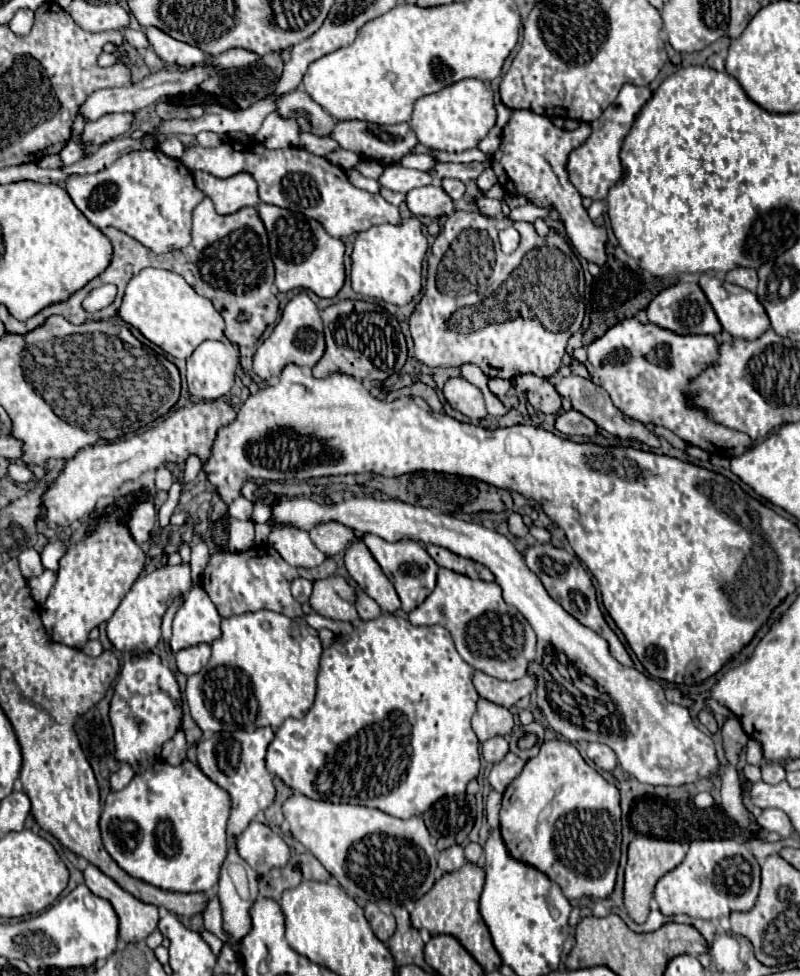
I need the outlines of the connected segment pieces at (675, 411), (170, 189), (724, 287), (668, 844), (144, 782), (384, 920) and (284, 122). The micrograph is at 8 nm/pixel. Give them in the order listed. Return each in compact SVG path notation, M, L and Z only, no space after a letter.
M625 318L587 344L585 350L585 368L593 384L601 386L625 416L643 424L665 426L687 444L699 446L713 456L741 456L751 446L747 434L711 422L703 410L691 410L685 400L687 384L719 356L719 344L713 336L679 336L655 328L651 322L641 324L637 318Z
M139 150L125 154L103 172L87 176L67 176L65 184L71 200L93 226L97 226L99 230L113 226L133 236L135 240L139 240L143 246L151 248L157 254L185 248L191 242L191 212L203 200L203 192L195 186L193 174L183 166L183 162L167 158L159 150Z
M701 274L699 276L699 286L703 288L705 296L709 298L721 326L733 336L733 338L745 338L745 340L757 340L765 330L771 328L771 322L767 320L767 312L763 304L759 304L759 298L735 284L727 284L723 278L713 276L713 274Z
M637 836L629 842L627 868L625 868L625 884L623 884L623 902L629 916L635 922L645 922L649 914L649 902L653 898L653 888L661 876L671 872L685 858L685 848L679 842L671 840L655 840L649 836Z
M163 760L151 764L145 772L135 778L123 790L111 790L105 808L101 812L99 828L103 846L111 858L133 878L153 884L171 892L205 892L209 894L219 880L221 864L227 856L227 818L231 810L231 798L223 788L211 782L197 764L183 760L171 766Z
M369 902L369 904L365 906L365 918L369 920L375 936L377 936L379 940L383 940L383 942L395 932L395 918L393 918L391 914L381 912L379 906L373 904L373 902Z
M271 112L255 134L255 140L265 148L299 146L299 126L295 124L295 120L283 118L279 116L279 112Z

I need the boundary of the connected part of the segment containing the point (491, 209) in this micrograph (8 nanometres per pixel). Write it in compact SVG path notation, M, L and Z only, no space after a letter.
M483 196L483 198L475 200L475 206L483 216L491 216L491 218L499 218L501 216L501 202L499 200L491 200L491 198Z

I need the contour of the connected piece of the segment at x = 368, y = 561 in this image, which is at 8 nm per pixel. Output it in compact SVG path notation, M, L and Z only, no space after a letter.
M363 540L351 542L345 550L345 568L351 574L351 578L361 586L361 590L381 606L381 610L395 612L401 608L393 584L387 580L387 576L383 574Z

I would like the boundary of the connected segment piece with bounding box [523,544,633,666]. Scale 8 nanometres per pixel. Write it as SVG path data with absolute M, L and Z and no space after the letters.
M533 544L525 550L525 562L527 562L527 568L539 576L539 580L543 582L545 590L549 592L549 596L559 602L573 618L577 618L583 626L595 630L599 636L603 636L609 646L611 646L611 654L623 664L623 666L633 666L633 660L631 656L627 654L625 646L621 644L621 640L617 638L617 634L609 628L609 624L605 622L601 610L599 610L599 604L597 604L597 596L595 596L595 588L593 588L593 582L591 582L591 576L589 572L585 570L585 566L581 564L581 560L575 556L575 554L569 554L565 548L557 548L553 544Z

